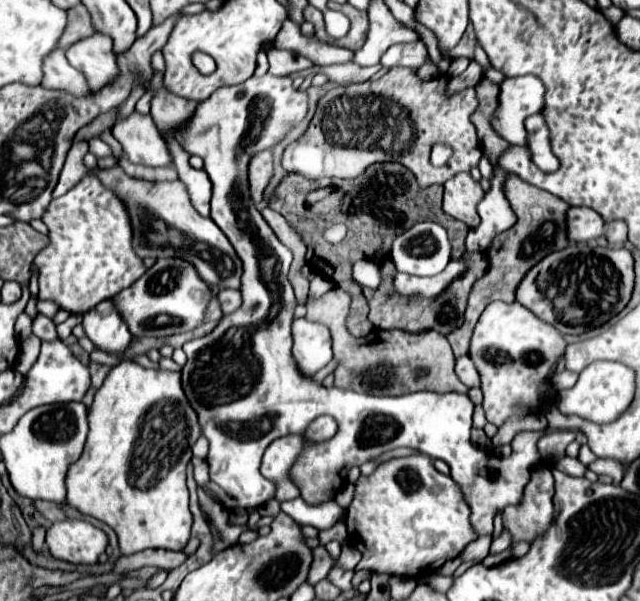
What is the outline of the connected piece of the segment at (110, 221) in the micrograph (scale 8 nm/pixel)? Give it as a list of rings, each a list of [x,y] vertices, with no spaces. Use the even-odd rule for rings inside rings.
[[[87,175],[69,193],[53,199],[43,215],[43,223],[49,227],[51,243],[35,259],[35,265],[39,267],[39,299],[51,299],[61,309],[83,315],[83,311],[89,311],[97,303],[117,295],[117,291],[123,291],[145,273],[143,261],[137,259],[131,249],[131,223],[125,205],[113,191],[105,189],[95,175]]]

